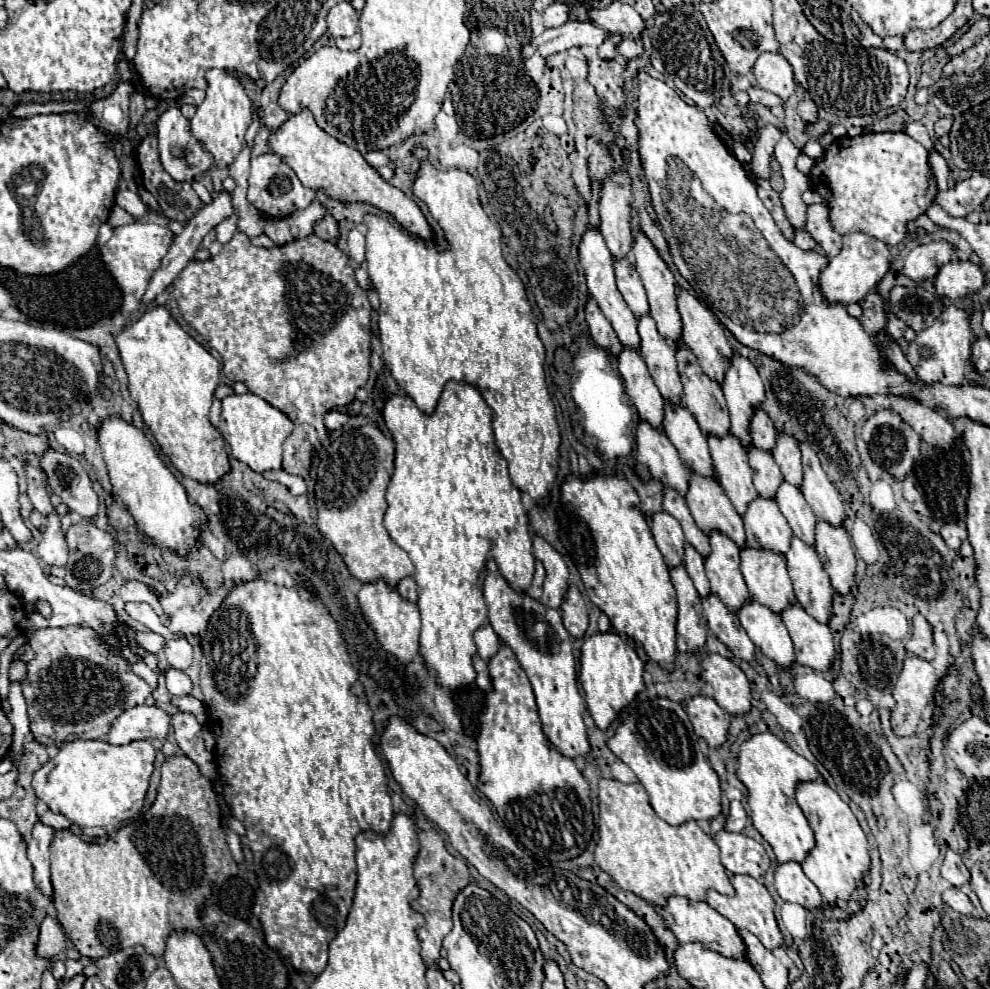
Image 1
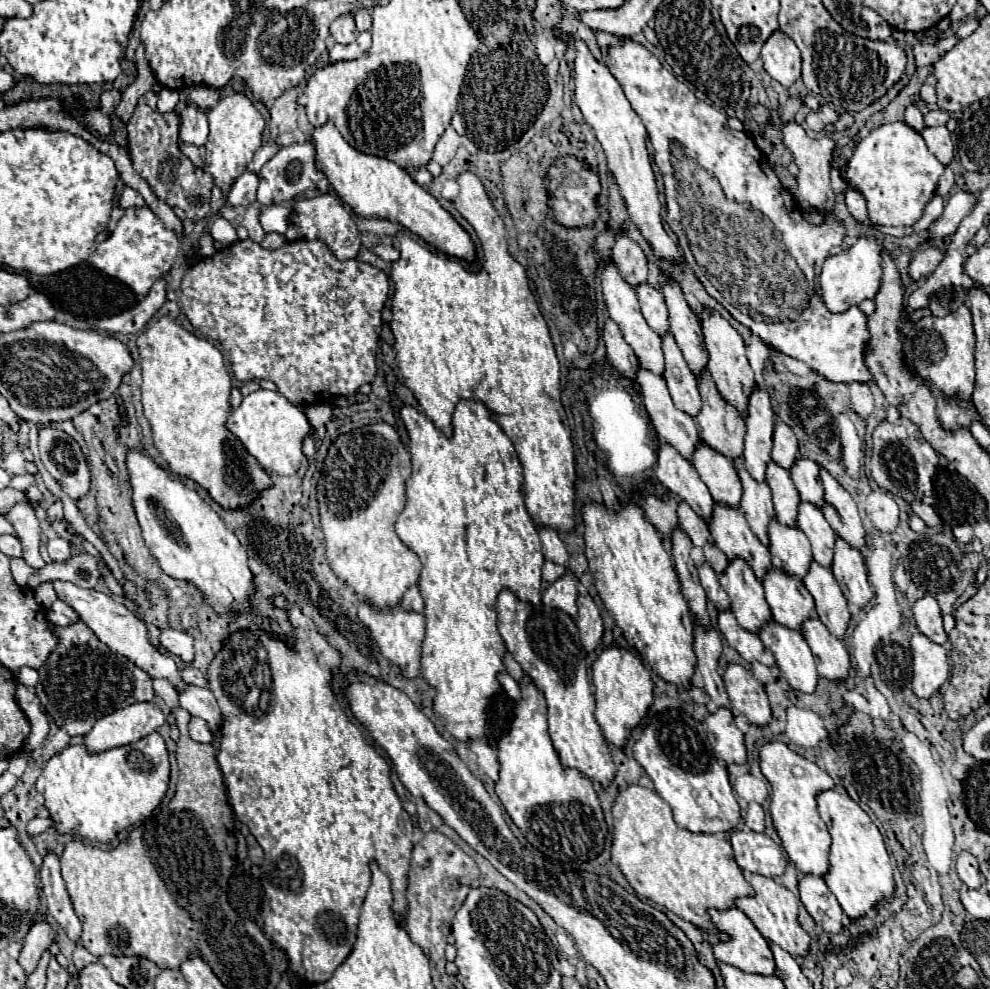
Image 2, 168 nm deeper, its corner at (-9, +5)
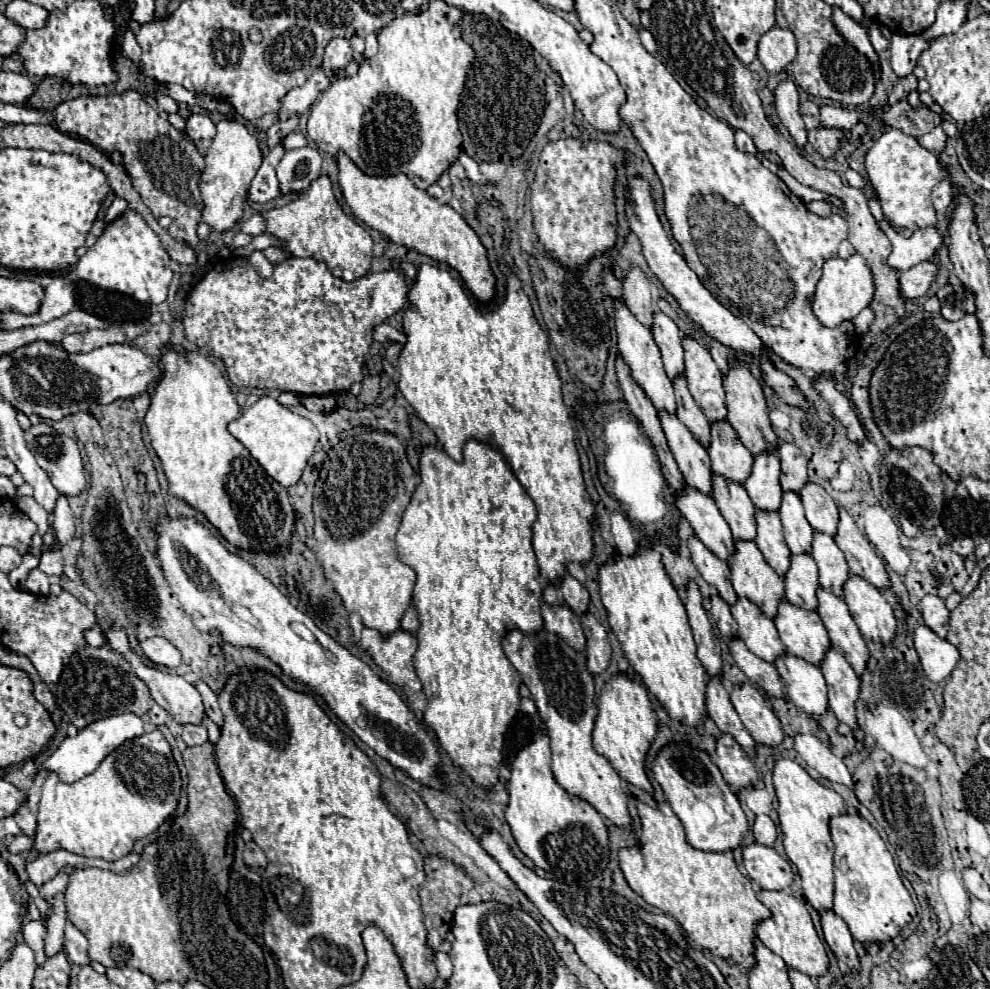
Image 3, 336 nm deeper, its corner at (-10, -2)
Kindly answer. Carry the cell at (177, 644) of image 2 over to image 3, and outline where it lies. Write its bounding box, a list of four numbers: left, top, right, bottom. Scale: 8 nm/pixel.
[139,637,181,669]

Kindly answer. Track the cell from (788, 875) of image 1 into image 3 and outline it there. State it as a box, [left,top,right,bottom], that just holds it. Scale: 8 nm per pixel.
[821,911,859,973]

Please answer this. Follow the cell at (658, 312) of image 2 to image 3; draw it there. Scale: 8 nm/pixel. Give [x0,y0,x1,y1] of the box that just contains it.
[651,313,685,381]

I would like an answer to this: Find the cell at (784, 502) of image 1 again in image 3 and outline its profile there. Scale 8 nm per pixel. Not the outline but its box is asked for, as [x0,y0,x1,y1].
[811,531,849,597]

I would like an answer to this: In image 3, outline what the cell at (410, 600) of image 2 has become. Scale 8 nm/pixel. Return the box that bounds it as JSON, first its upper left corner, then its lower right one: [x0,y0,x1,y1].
[401,605,419,635]

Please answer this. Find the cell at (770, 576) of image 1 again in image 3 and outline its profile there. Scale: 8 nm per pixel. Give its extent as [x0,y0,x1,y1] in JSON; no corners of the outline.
[775,601,831,667]

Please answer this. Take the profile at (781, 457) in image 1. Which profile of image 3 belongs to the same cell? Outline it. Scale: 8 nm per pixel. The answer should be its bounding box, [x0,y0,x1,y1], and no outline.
[799,483,839,537]

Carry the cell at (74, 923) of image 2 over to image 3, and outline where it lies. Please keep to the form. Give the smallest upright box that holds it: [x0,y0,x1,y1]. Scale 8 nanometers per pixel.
[65,921,91,965]

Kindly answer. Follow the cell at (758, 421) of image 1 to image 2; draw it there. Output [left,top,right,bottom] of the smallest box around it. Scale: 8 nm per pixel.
[772,422,798,468]

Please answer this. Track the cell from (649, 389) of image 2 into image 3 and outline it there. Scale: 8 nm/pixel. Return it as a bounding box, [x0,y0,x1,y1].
[659,411,713,495]

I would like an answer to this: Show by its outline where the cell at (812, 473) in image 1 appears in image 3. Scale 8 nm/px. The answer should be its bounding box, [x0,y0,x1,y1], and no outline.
[835,509,889,589]

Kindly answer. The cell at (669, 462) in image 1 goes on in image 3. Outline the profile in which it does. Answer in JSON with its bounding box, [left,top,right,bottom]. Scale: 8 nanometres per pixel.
[675,487,733,561]

